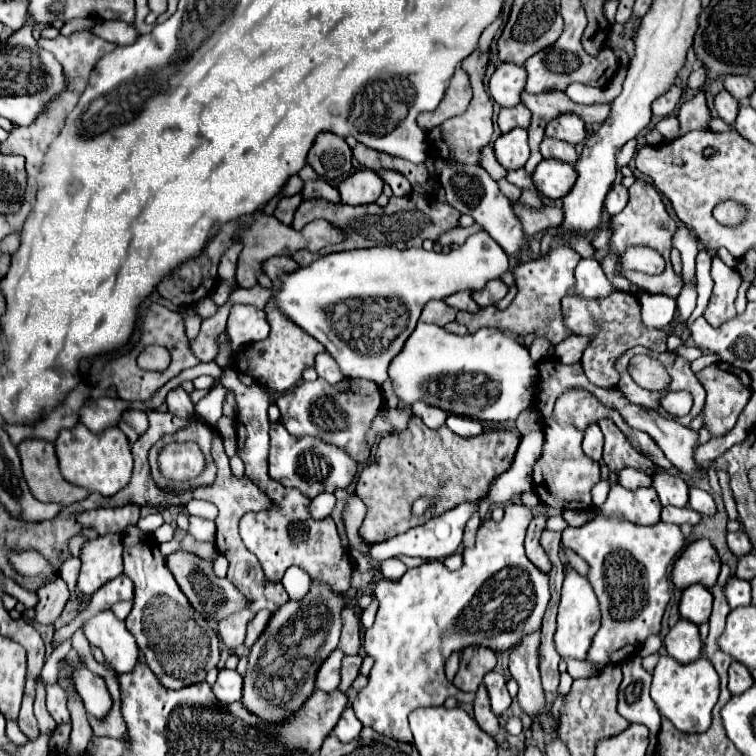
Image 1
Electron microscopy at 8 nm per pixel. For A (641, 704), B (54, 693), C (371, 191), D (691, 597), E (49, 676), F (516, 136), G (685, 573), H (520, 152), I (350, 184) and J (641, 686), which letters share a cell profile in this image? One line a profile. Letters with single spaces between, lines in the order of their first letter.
A J
B
C I
D
E
F H
G

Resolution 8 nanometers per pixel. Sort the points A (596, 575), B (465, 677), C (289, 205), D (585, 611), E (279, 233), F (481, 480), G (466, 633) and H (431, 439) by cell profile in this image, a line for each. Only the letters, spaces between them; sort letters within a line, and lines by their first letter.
A
B
C
D
E
F H
G

